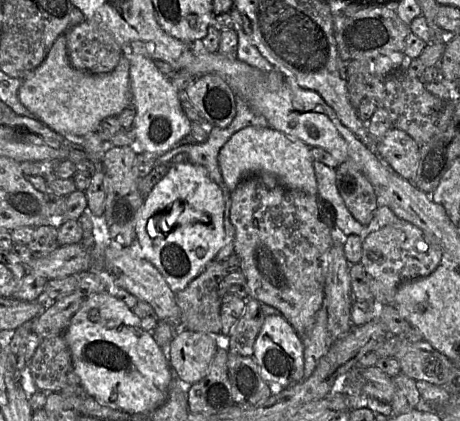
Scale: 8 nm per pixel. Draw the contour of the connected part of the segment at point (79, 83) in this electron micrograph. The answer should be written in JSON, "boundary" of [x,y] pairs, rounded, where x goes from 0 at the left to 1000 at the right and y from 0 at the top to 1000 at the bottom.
{"boundary":[[[141,81],[115,102],[96,145],[50,192],[39,216],[48,249],[85,287],[133,321],[183,323],[211,311],[215,292],[257,271],[285,245],[280,143],[265,133],[254,157],[235,173],[200,176],[163,164],[148,138]]]}

